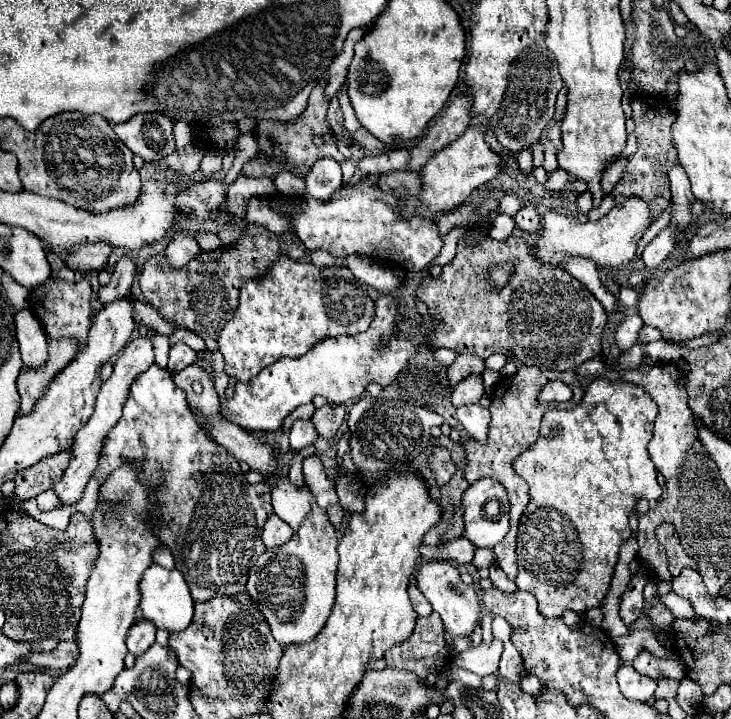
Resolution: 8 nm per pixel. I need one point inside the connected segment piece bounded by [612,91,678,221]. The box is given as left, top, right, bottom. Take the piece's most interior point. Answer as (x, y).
(645, 177)

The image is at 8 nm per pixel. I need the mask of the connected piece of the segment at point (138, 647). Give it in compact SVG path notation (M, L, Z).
M136 621L126 637L126 647L132 655L142 655L154 643L156 627L150 621Z

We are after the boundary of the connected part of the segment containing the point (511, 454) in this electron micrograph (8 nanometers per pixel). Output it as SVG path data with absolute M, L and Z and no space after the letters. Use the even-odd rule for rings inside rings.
M520 367L518 373L514 377L504 377L498 387L496 393L492 397L490 403L490 413L492 413L492 421L488 427L488 439L486 443L478 443L471 436L462 441L462 447L466 451L466 467L464 467L464 479L468 483L478 481L480 477L492 477L496 481L500 481L506 491L508 491L508 499L510 499L510 531L508 535L494 547L496 553L496 561L500 565L500 569L508 575L508 579L516 579L518 575L518 565L516 565L516 533L518 533L518 521L528 505L528 483L512 469L514 459L524 453L528 447L532 447L540 435L540 424L544 411L550 409L550 405L540 405L538 403L538 393L542 391L542 387L548 381L562 381L566 383L574 395L572 399L564 405L564 409L574 409L582 397L584 397L584 389L578 381L578 377L574 375L574 371L540 371L538 367Z

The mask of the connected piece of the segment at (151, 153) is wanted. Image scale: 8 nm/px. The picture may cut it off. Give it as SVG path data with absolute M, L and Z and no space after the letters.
M140 113L124 123L112 123L120 141L144 161L160 161L176 151L172 127L172 119L162 113Z

